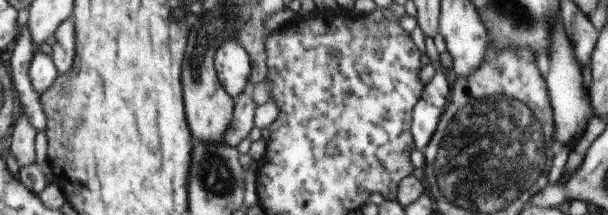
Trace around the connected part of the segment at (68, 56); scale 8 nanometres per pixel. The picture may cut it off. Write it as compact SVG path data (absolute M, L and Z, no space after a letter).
M72 17L66 18L54 33L56 42L52 46L51 57L58 74L68 73L75 57L75 27Z

